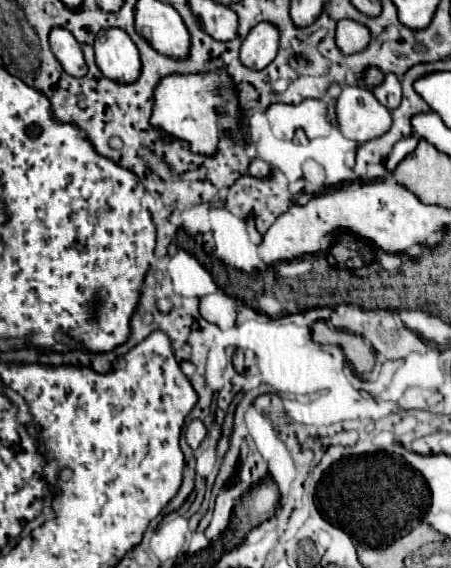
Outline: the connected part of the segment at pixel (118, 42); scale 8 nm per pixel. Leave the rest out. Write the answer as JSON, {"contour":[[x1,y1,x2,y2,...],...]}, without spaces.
{"contour":[[105,29,95,39,97,67,107,79,129,85,139,79,141,59,135,43,123,29]]}

